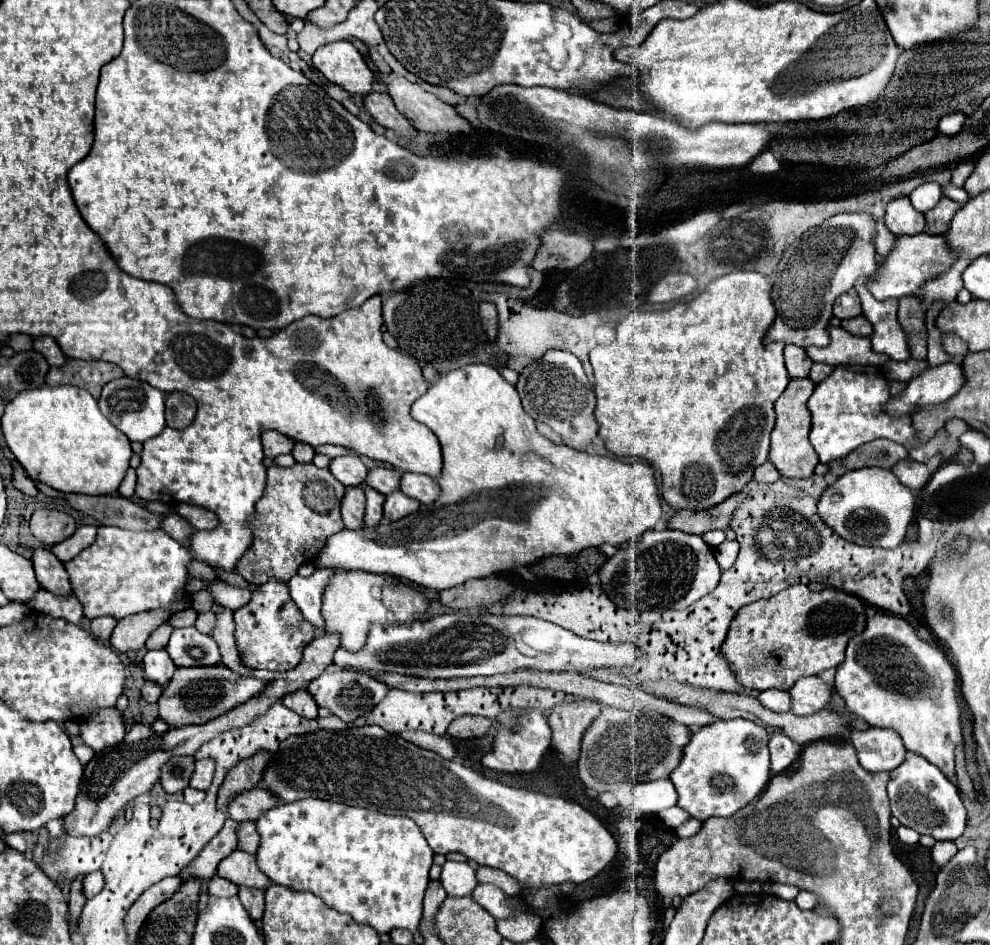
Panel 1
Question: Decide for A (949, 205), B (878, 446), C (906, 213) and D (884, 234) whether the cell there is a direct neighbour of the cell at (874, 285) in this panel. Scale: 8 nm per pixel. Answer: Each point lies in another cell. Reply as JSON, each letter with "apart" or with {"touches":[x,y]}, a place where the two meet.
{"A":{"touches":[934,234]},"B":"apart","C":{"touches":[909,234]},"D":{"touches":[890,249]}}

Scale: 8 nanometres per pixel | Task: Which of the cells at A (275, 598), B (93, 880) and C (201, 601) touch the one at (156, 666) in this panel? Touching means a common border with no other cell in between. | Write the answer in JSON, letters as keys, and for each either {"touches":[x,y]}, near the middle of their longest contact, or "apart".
{"A":"apart","B":"apart","C":"apart"}

